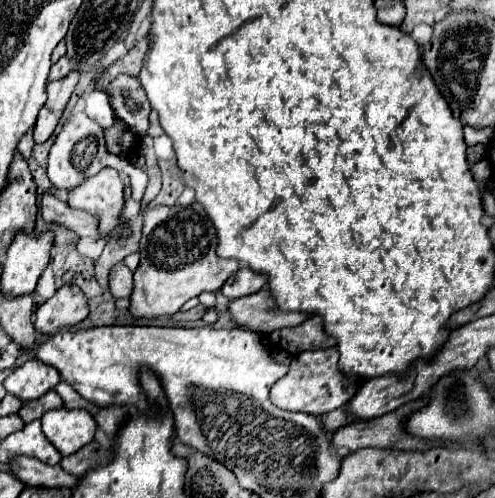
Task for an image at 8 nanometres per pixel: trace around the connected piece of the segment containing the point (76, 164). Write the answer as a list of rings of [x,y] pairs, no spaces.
[[[75,112],[73,118],[63,124],[63,130],[57,134],[57,138],[51,146],[47,174],[49,174],[49,180],[55,184],[55,188],[71,190],[77,184],[81,184],[83,180],[87,180],[89,176],[95,176],[101,168],[105,168],[105,164],[101,166],[101,160],[107,162],[107,166],[121,172],[121,166],[123,166],[123,162],[127,164],[127,160],[121,160],[119,156],[113,156],[113,160],[111,160],[111,156],[113,154],[109,154],[105,148],[103,128],[97,122],[93,122],[85,112]]]

